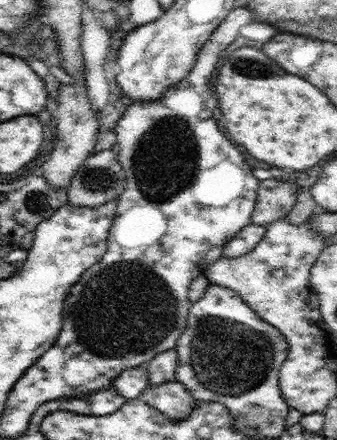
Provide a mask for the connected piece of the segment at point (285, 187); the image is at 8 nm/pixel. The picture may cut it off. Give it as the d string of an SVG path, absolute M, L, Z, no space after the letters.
M278 177L259 181L256 207L251 223L267 226L287 216L298 199L298 188L291 187Z

